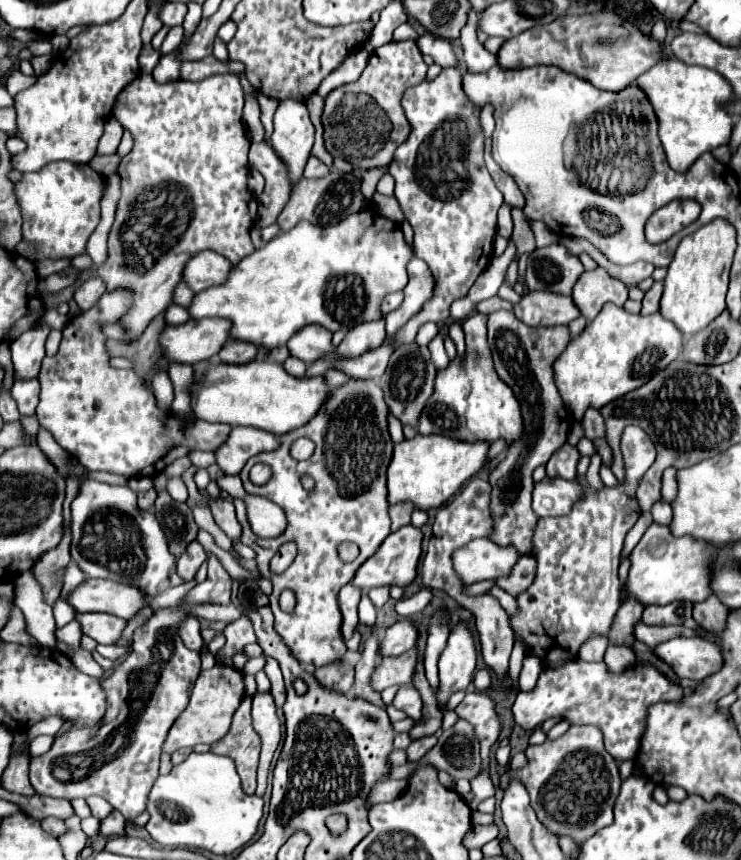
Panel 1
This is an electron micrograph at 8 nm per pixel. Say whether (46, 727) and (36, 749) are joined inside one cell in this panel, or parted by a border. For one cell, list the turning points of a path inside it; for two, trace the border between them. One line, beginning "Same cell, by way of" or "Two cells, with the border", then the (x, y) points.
Two cells, with the border (27, 747), (31, 744), (31, 741), (33, 739), (36, 739), (37, 737), (43, 735), (54, 736)

